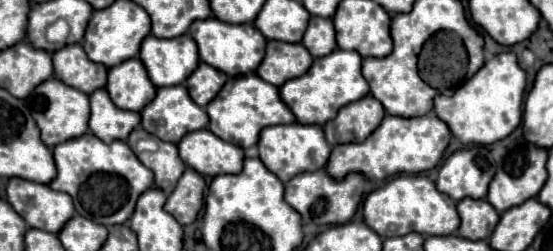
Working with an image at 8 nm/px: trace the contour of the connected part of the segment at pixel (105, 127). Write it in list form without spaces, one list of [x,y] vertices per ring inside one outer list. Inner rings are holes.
[[[98,89],[90,95],[90,121],[88,129],[102,139],[104,143],[110,143],[114,139],[126,141],[130,131],[138,127],[140,115],[132,111],[122,111],[118,109],[108,93],[104,89]]]

